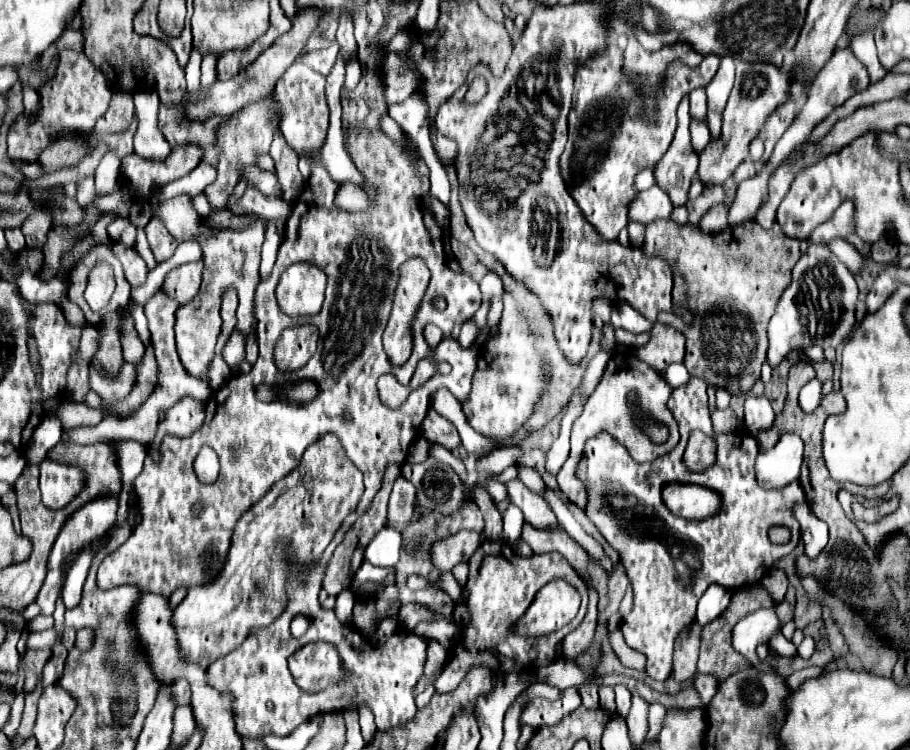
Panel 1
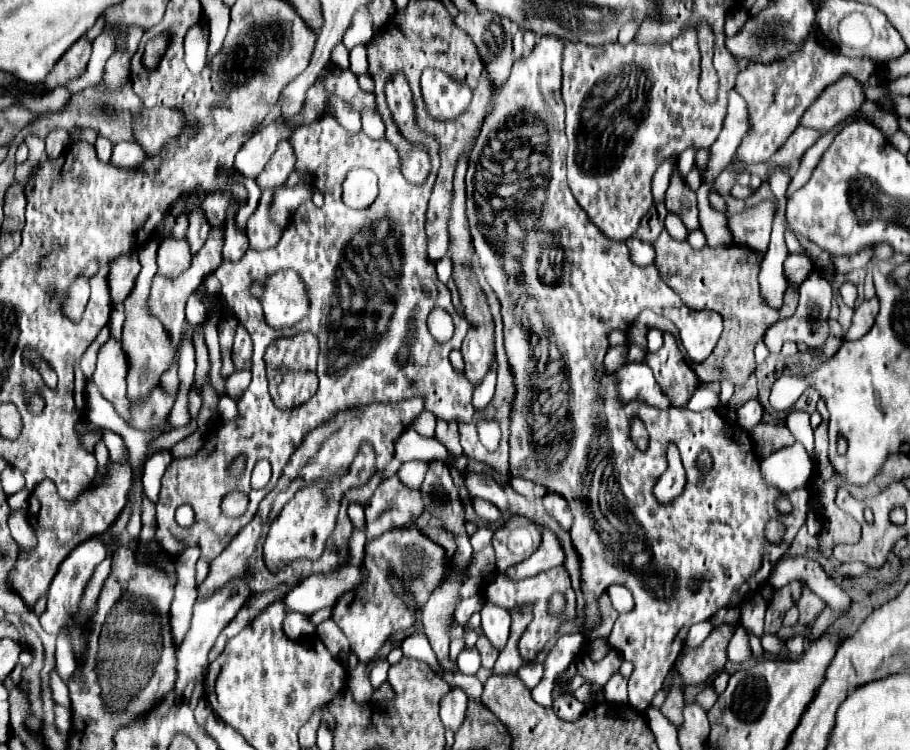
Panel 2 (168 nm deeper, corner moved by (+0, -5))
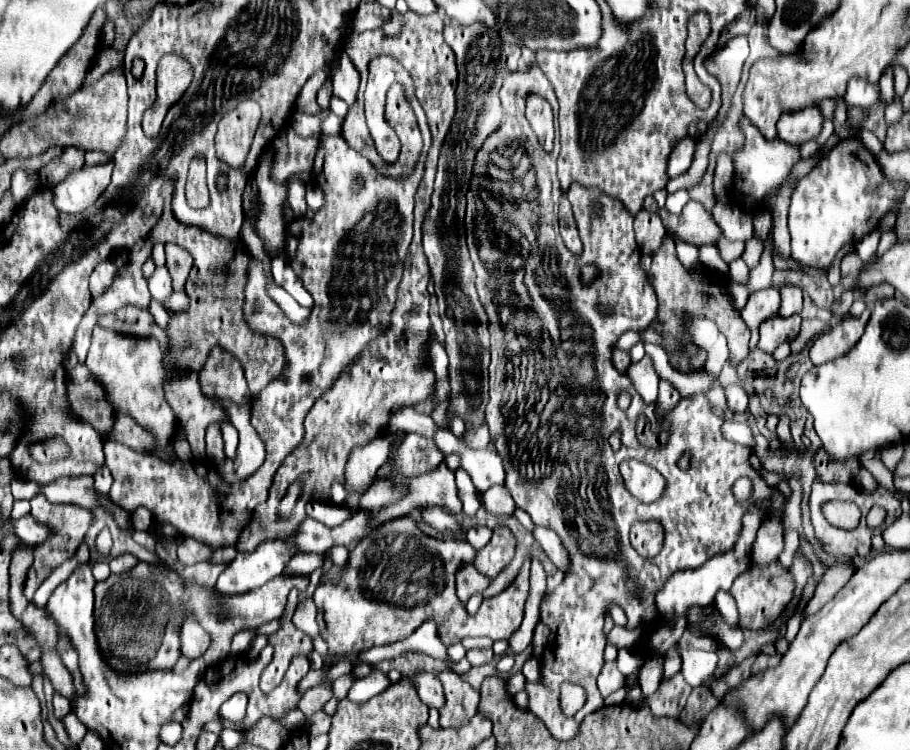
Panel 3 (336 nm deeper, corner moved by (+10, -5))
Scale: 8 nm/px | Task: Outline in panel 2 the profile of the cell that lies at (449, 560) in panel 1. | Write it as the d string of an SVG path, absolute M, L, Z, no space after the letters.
M479 527L473 537L471 537L471 543L473 543L473 549L479 551L487 545L491 545L491 539L493 539L493 529L491 527Z

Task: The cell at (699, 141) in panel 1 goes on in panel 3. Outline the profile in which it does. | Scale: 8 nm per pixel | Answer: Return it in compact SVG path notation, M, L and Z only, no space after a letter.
M681 189L681 191L675 191L675 193L667 195L665 209L667 209L669 213L673 213L673 215L679 215L679 213L681 213L681 209L683 209L683 205L685 205L687 201L689 201L689 193L687 193L685 189Z

